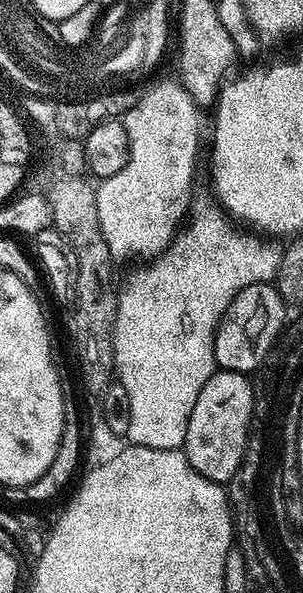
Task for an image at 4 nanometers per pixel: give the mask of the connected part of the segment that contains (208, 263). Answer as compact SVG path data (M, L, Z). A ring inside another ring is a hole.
M214 201L196 205L190 211L189 221L178 231L168 248L152 257L140 270L135 270L118 291L117 316L111 331L111 352L117 380L129 396L128 443L178 450L187 441L189 412L197 404L205 380L213 376L215 365L215 333L229 304L249 284L274 283L283 251L278 241L258 233L246 234Z

